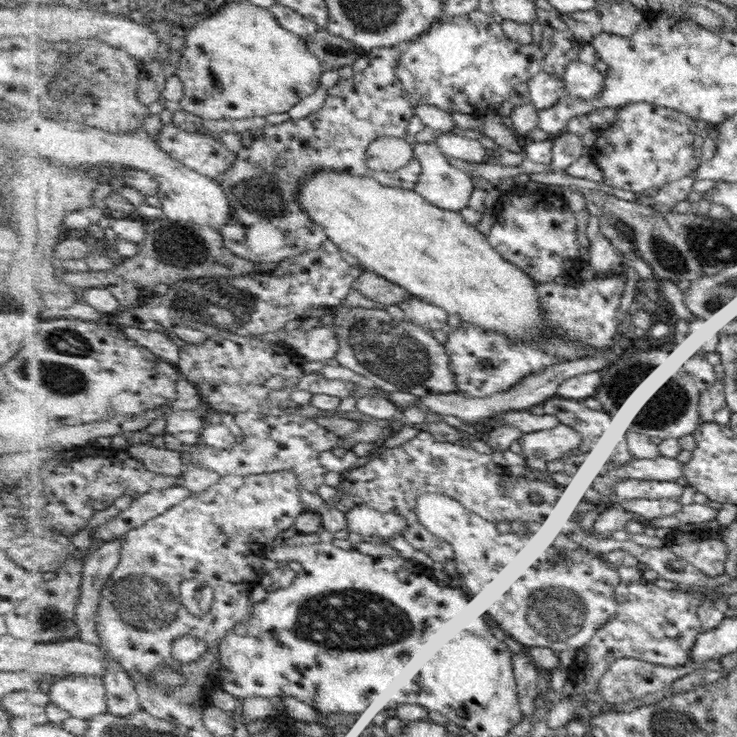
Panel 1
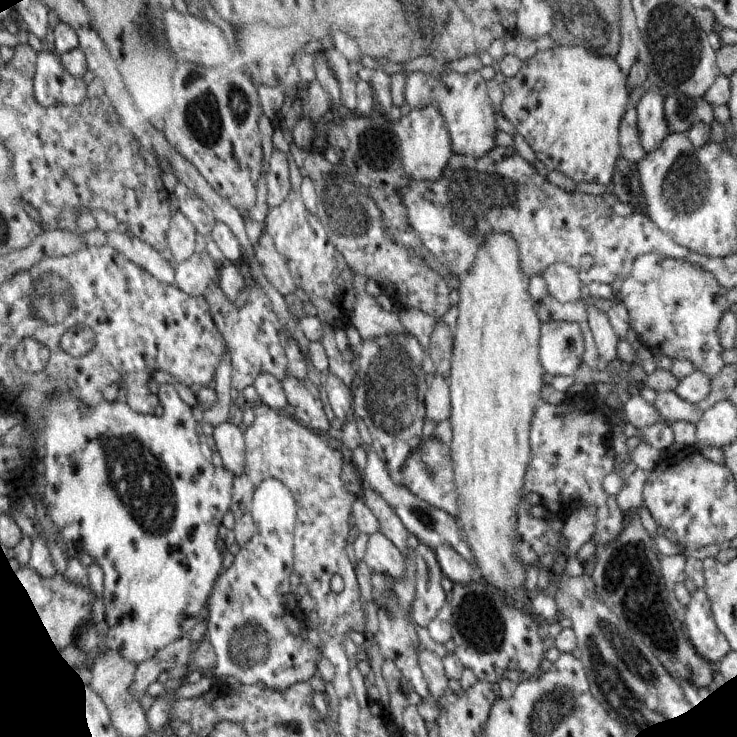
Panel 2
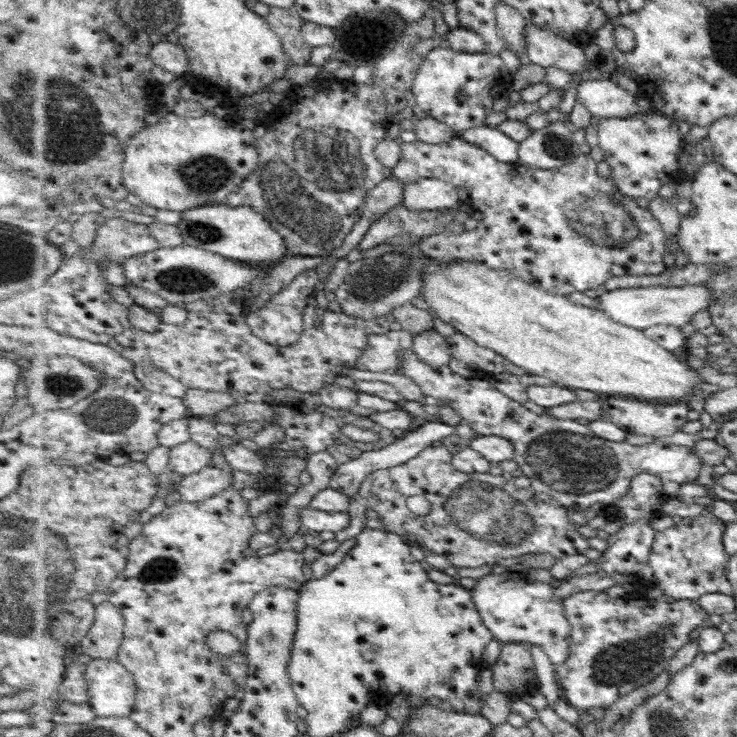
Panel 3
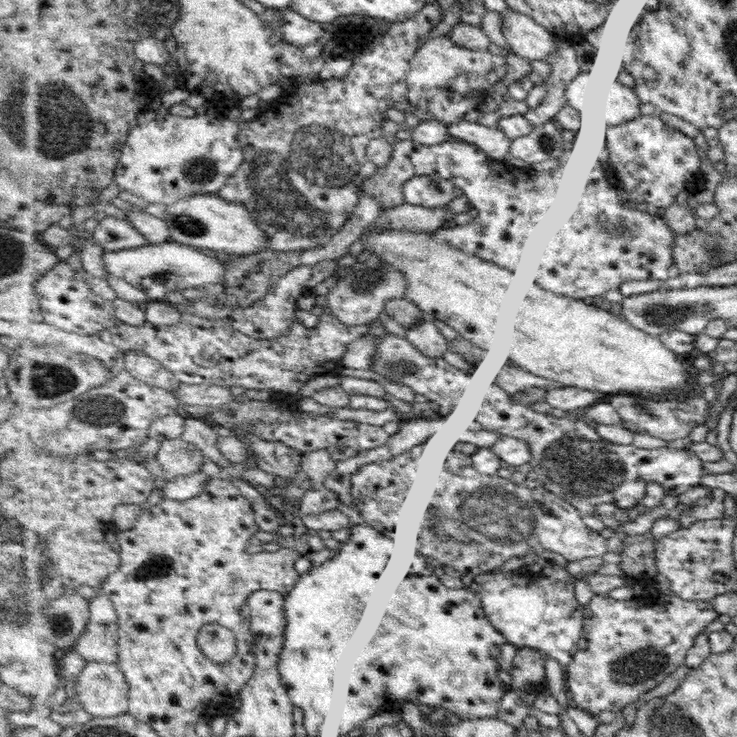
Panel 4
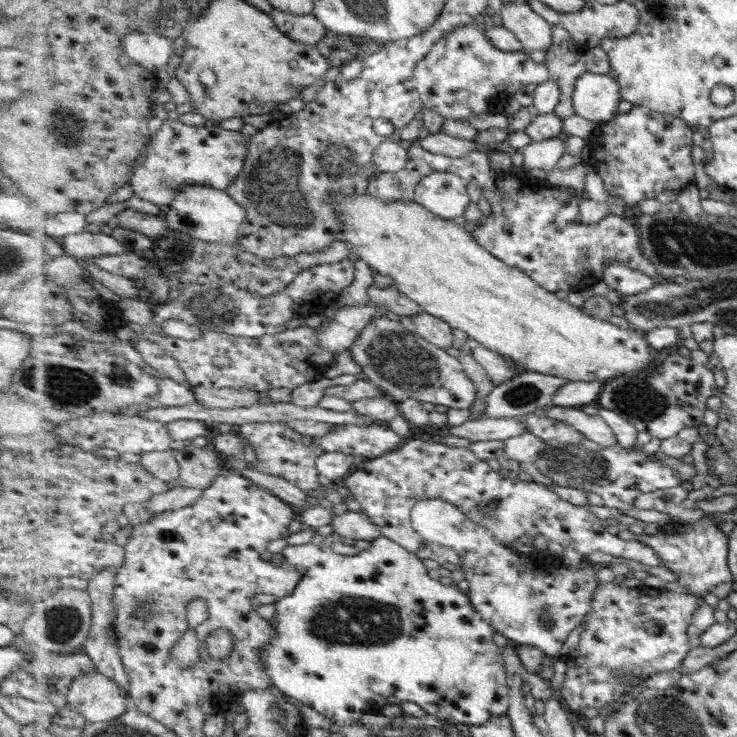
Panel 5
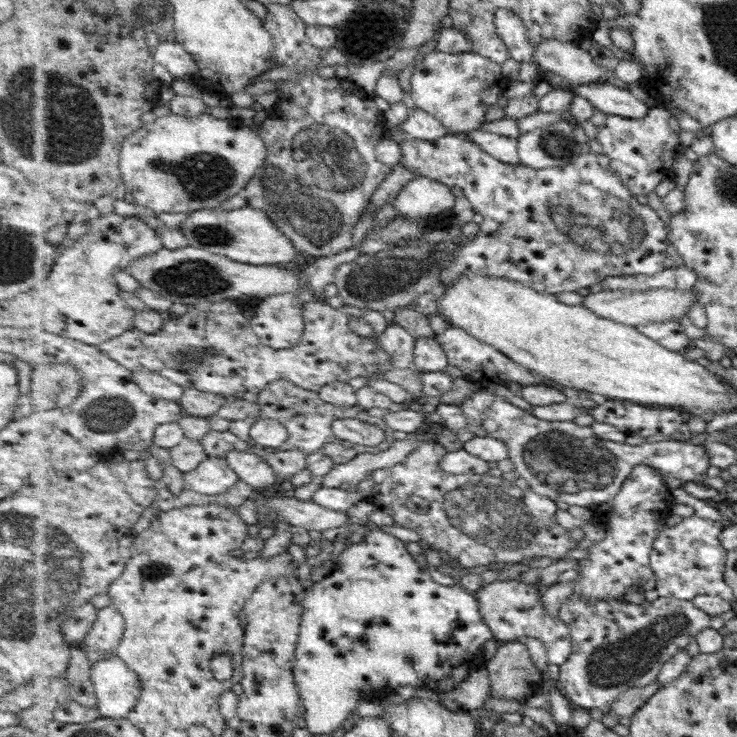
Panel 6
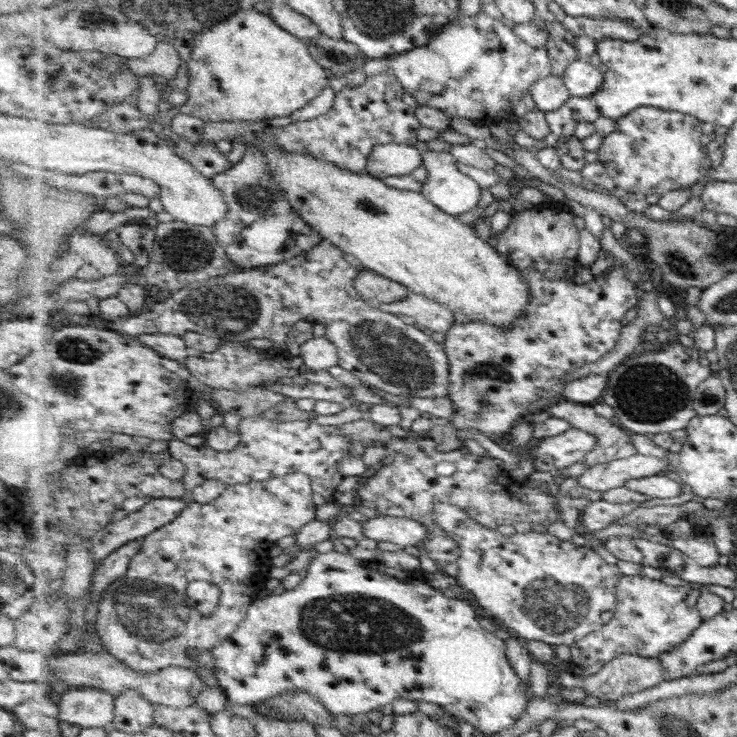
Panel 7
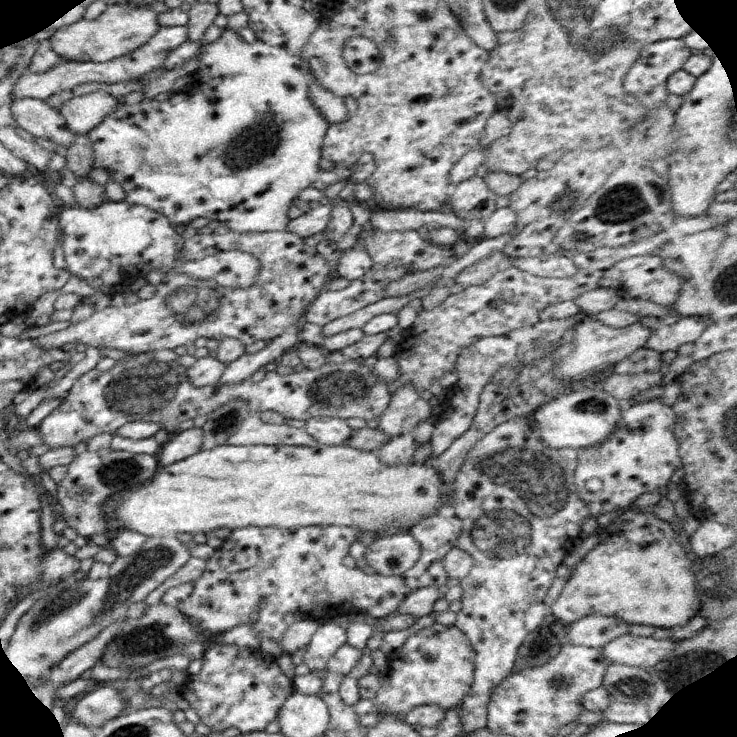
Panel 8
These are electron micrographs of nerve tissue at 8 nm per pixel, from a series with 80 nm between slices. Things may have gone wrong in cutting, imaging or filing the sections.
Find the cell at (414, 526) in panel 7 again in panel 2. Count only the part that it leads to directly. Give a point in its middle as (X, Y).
(229, 439)

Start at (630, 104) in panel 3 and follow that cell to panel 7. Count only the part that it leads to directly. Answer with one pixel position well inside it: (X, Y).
(583, 79)

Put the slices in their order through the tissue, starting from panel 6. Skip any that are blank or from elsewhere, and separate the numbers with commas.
6, 3, 4, 8, 5, 2, 1, 7

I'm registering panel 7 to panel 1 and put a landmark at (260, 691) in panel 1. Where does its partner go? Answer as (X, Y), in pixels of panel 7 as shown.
(263, 694)

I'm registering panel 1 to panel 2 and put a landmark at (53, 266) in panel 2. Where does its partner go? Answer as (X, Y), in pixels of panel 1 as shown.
(115, 584)

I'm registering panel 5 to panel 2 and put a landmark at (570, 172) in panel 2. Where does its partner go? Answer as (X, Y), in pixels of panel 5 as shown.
(299, 96)

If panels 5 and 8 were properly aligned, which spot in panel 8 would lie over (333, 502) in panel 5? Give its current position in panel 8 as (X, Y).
(333, 235)

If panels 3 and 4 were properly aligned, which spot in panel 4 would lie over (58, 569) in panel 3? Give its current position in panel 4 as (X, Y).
(50, 566)

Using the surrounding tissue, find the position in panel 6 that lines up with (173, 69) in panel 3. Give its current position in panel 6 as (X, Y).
(173, 69)

